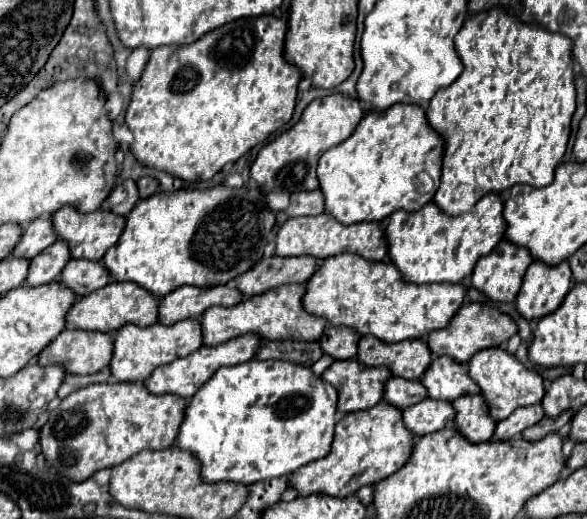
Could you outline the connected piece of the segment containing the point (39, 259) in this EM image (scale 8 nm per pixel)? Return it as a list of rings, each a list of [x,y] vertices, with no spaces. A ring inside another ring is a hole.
[[[55,241],[51,247],[43,249],[39,255],[35,255],[31,259],[23,285],[37,287],[37,285],[45,285],[45,283],[57,279],[67,261],[69,261],[67,245]]]

